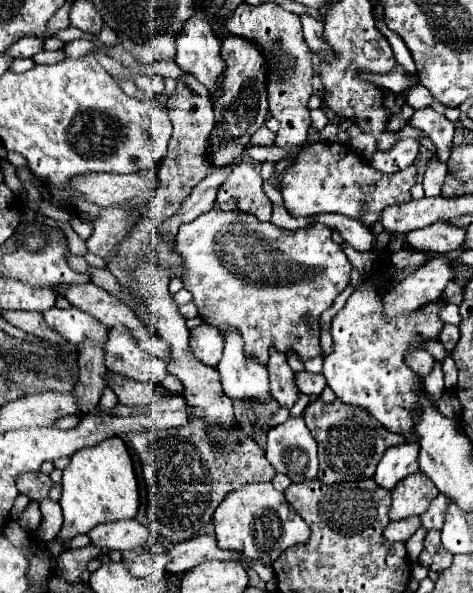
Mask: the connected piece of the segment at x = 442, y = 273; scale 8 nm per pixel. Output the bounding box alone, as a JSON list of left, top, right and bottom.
[385,257,453,313]

